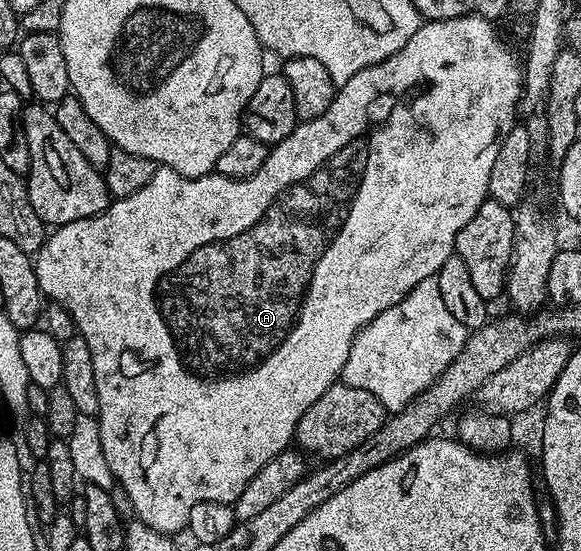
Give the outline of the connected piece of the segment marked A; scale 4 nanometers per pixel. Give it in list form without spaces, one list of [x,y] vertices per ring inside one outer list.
[[[459,16],[449,20],[430,20],[421,23],[420,28],[414,30],[414,34],[410,34],[407,42],[400,46],[398,54],[390,54],[390,58],[386,58],[374,66],[366,66],[366,70],[358,70],[358,74],[354,74],[354,78],[350,78],[350,82],[339,85],[334,102],[330,102],[326,114],[322,114],[313,120],[297,123],[296,128],[285,140],[271,145],[266,162],[262,162],[262,170],[258,170],[258,174],[254,174],[245,180],[235,180],[215,174],[183,176],[169,168],[157,167],[154,178],[150,178],[150,182],[146,182],[146,186],[142,186],[142,190],[138,190],[138,194],[130,194],[121,200],[113,199],[108,207],[103,212],[99,212],[97,216],[59,225],[53,231],[56,233],[53,236],[51,233],[45,239],[40,251],[34,256],[38,286],[41,293],[49,301],[62,305],[73,316],[77,333],[86,342],[86,346],[90,346],[90,354],[94,358],[94,382],[98,382],[98,406],[100,407],[98,419],[102,451],[115,483],[122,490],[126,490],[126,494],[130,494],[135,519],[146,522],[146,526],[150,526],[159,532],[177,534],[176,532],[183,533],[185,531],[190,518],[190,510],[194,510],[194,506],[198,506],[198,502],[222,502],[223,504],[235,505],[236,500],[242,494],[242,490],[246,490],[250,478],[254,478],[254,474],[258,474],[258,470],[262,470],[262,466],[266,466],[266,462],[270,462],[270,458],[274,458],[279,452],[285,451],[293,443],[296,427],[302,418],[302,414],[306,414],[306,410],[310,410],[310,406],[314,406],[314,402],[318,402],[318,398],[322,398],[322,394],[326,394],[326,390],[330,390],[330,386],[340,380],[340,372],[346,366],[346,358],[350,358],[350,346],[360,329],[365,328],[382,310],[390,310],[390,306],[402,302],[402,298],[406,298],[406,294],[410,294],[410,290],[414,290],[414,286],[418,286],[418,282],[435,276],[442,266],[442,262],[446,262],[446,258],[454,255],[456,239],[462,230],[462,226],[466,226],[466,222],[470,222],[470,218],[474,218],[474,214],[478,214],[478,206],[482,206],[484,201],[489,199],[490,170],[494,170],[494,158],[498,158],[498,150],[502,150],[502,142],[506,138],[506,134],[510,134],[510,130],[517,127],[518,124],[516,112],[518,116],[518,105],[521,103],[524,90],[522,60],[520,56],[516,57],[512,53],[511,46],[496,33],[496,27],[497,25],[493,21],[485,20],[483,16]]]

